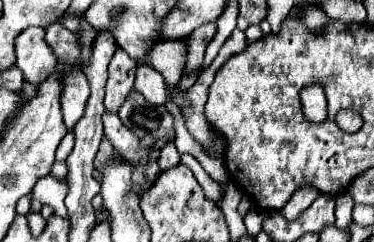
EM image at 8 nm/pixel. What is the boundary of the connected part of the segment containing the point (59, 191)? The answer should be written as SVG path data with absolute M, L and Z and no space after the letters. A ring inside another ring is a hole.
M44 176L36 182L36 186L32 190L32 198L52 206L60 218L68 218L68 212L66 212L66 206L64 206L66 192L68 192L68 188L64 186L64 182L56 180L52 176Z

